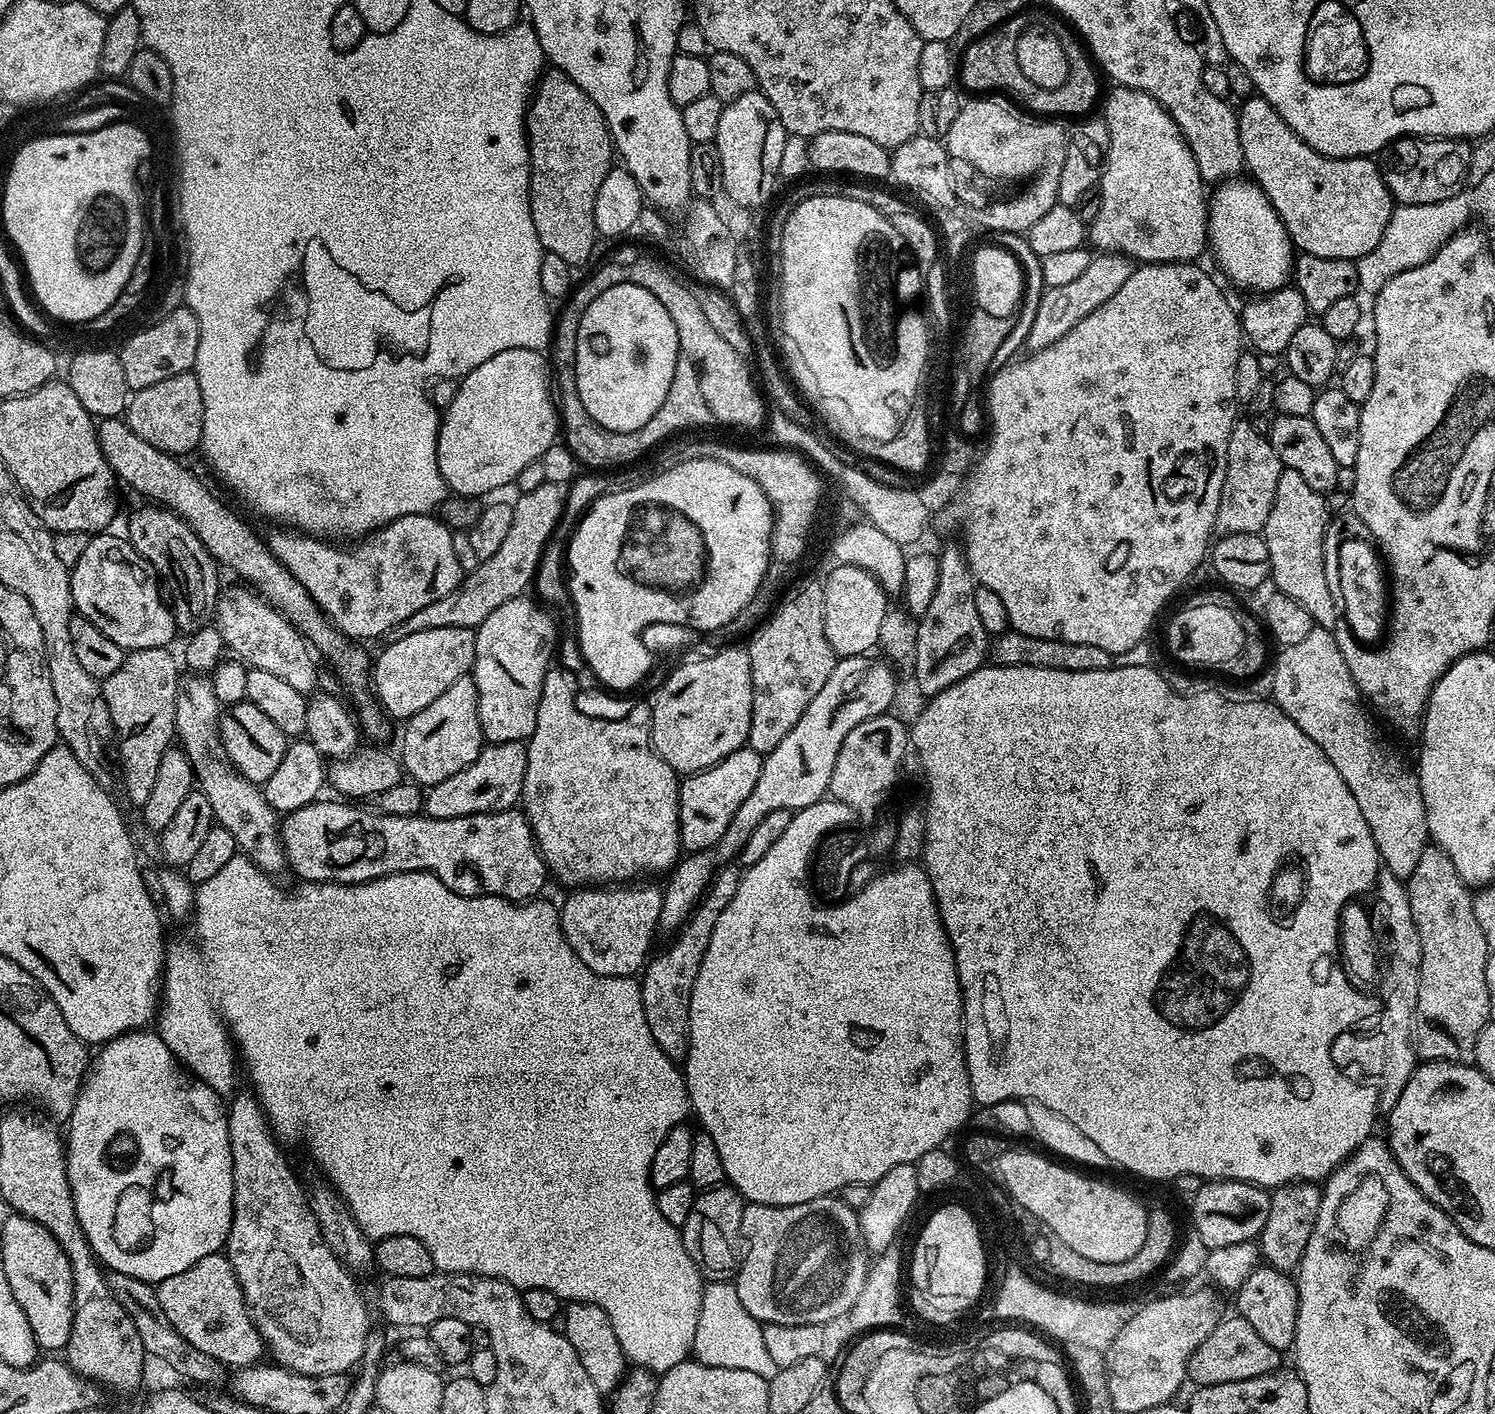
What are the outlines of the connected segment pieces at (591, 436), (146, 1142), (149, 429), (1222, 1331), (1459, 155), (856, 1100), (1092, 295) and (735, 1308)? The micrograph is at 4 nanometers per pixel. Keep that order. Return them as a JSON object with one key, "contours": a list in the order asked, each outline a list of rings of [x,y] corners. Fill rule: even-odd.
{"contours":[[[[560,368],[560,375],[554,378],[558,389],[558,420],[562,425],[562,440],[568,449],[574,453],[576,459],[588,470],[620,470],[625,466],[632,466],[642,454],[653,451],[648,445],[648,428],[642,426],[637,432],[615,432],[606,430],[586,414],[582,402],[578,398],[578,390],[572,392],[572,378],[576,375],[576,368]]],[[[152,1030],[128,1032],[108,1041],[95,1053],[84,1077],[84,1084],[76,1099],[72,1115],[66,1121],[66,1159],[68,1162],[68,1181],[78,1214],[78,1222],[94,1250],[96,1259],[105,1269],[118,1274],[130,1274],[150,1285],[158,1285],[182,1270],[190,1270],[194,1262],[202,1262],[210,1254],[220,1252],[228,1243],[228,1231],[232,1225],[232,1203],[234,1202],[234,1170],[230,1158],[230,1134],[228,1133],[228,1109],[221,1093],[206,1086],[198,1077],[192,1075],[170,1049],[162,1042],[159,1034]]],[[[195,371],[174,374],[174,378],[166,378],[166,382],[157,382],[154,386],[135,389],[131,393],[126,419],[130,430],[138,434],[150,446],[168,452],[177,458],[184,458],[202,444],[202,386],[198,386]]],[[[1239,1314],[1221,1319],[1216,1329],[1198,1346],[1198,1350],[1188,1360],[1188,1375],[1197,1385],[1225,1384],[1226,1382],[1242,1382],[1246,1378],[1258,1378],[1262,1374],[1270,1374],[1281,1367],[1277,1345],[1264,1341],[1258,1330],[1250,1326]]],[[[1406,136],[1395,146],[1389,147],[1383,157],[1385,160],[1381,159],[1379,166],[1393,201],[1396,204],[1429,204],[1430,202],[1442,202],[1455,192],[1461,191],[1466,184],[1464,179],[1468,176],[1468,163],[1472,160],[1472,148],[1468,144],[1471,143],[1465,142],[1463,139],[1445,140],[1443,138]]],[[[831,798],[793,811],[790,826],[786,826],[782,838],[778,838],[754,866],[743,869],[730,906],[726,906],[726,910],[718,914],[718,922],[714,922],[710,946],[706,946],[698,978],[694,978],[688,1019],[688,1054],[682,1061],[688,1103],[694,1116],[700,1119],[699,1127],[708,1132],[710,1138],[714,1138],[714,1146],[718,1146],[727,1183],[745,1201],[754,1204],[790,1206],[839,1193],[850,1186],[850,1182],[877,1184],[894,1170],[894,1166],[915,1164],[922,1154],[947,1145],[947,1140],[967,1122],[974,1109],[968,1068],[964,1064],[964,994],[960,991],[954,950],[948,941],[928,873],[923,867],[916,865],[915,868],[915,863],[908,862],[896,866],[900,868],[893,872],[884,872],[873,880],[871,877],[860,891],[860,900],[839,904],[836,912],[820,912],[820,908],[808,904],[808,895],[804,892],[804,860],[808,860],[808,848],[816,844],[816,836],[820,836],[824,828],[853,818],[853,810],[846,802]]],[[[1103,252],[1091,257],[1089,266],[1083,271],[1080,278],[1072,279],[1062,286],[1048,288],[1044,292],[1045,296],[1037,302],[1036,313],[1032,316],[1032,325],[1028,328],[1029,349],[1045,348],[1058,342],[1058,338],[1070,334],[1070,330],[1074,330],[1074,326],[1078,326],[1078,322],[1082,322],[1082,318],[1086,318],[1086,314],[1094,314],[1094,310],[1098,310],[1098,306],[1102,306],[1102,302],[1110,302],[1110,298],[1114,298],[1114,294],[1118,294],[1118,290],[1126,282],[1126,278],[1130,278],[1133,267],[1133,261],[1129,260],[1127,256],[1114,252]]],[[[709,1281],[704,1288],[698,1329],[695,1330],[693,1357],[700,1364],[753,1371],[763,1380],[772,1380],[778,1366],[763,1343],[762,1326],[747,1314],[731,1281]]]]}

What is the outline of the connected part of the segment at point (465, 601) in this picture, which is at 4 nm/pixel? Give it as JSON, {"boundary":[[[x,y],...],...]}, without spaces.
{"boundary":[[[547,482],[530,493],[519,493],[512,504],[510,530],[502,541],[502,546],[498,546],[498,551],[490,554],[490,558],[481,560],[473,572],[467,573],[461,579],[459,586],[446,594],[446,598],[437,598],[435,602],[422,606],[422,610],[410,614],[406,622],[394,626],[388,631],[387,643],[398,642],[398,638],[406,638],[406,634],[418,634],[418,630],[442,630],[442,626],[475,630],[482,622],[486,622],[486,618],[490,618],[490,614],[494,614],[494,610],[498,610],[498,606],[525,595],[535,581],[544,547],[560,523],[565,495],[565,485]]]}

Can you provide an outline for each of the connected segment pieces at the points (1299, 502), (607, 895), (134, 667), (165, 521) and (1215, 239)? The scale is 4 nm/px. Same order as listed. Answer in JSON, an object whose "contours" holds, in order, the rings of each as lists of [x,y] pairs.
{"contours":[[[[1284,468],[1278,478],[1278,490],[1274,490],[1274,506],[1270,506],[1270,518],[1262,533],[1266,550],[1270,550],[1271,583],[1275,591],[1286,594],[1311,614],[1319,627],[1329,630],[1337,627],[1338,596],[1331,592],[1324,564],[1325,536],[1330,523],[1329,497],[1312,490],[1298,470]]],[[[640,882],[635,886],[580,886],[569,892],[572,893],[564,904],[559,905],[560,925],[574,954],[599,976],[635,977],[653,951],[652,939],[660,928],[663,891],[652,882]]],[[[168,648],[128,652],[120,669],[102,681],[115,735],[124,739],[120,744],[118,772],[124,775],[129,802],[136,806],[150,798],[158,762],[162,762],[164,751],[176,736],[176,695],[182,676],[176,673],[176,660],[170,653]]],[[[163,506],[144,507],[148,508],[138,509],[129,518],[126,538],[134,546],[134,550],[138,550],[142,558],[146,558],[157,577],[176,591],[172,600],[170,596],[170,607],[177,629],[184,634],[197,632],[215,617],[216,597],[222,591],[221,569],[216,559],[206,550],[206,546],[202,546],[198,534],[190,530],[190,526],[181,516]]],[[[1233,178],[1221,183],[1211,193],[1208,205],[1208,234],[1210,237],[1210,252],[1216,255],[1220,268],[1240,288],[1249,288],[1252,294],[1267,294],[1277,292],[1279,288],[1289,283],[1294,272],[1294,245],[1288,237],[1286,226],[1274,210],[1274,206],[1266,198],[1263,190],[1255,182],[1239,184],[1239,179]]]]}

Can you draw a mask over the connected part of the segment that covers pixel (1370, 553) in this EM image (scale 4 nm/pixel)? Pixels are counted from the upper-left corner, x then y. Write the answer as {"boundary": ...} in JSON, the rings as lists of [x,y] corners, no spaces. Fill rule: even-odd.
{"boundary":[[[1366,540],[1363,544],[1358,542],[1350,542],[1342,548],[1342,588],[1344,590],[1340,593],[1340,610],[1342,618],[1347,622],[1347,631],[1362,638],[1362,642],[1374,642],[1382,632],[1386,630],[1388,624],[1388,615],[1390,612],[1390,592],[1388,589],[1388,576],[1386,573],[1386,566],[1383,562],[1383,557],[1379,551]]]}

